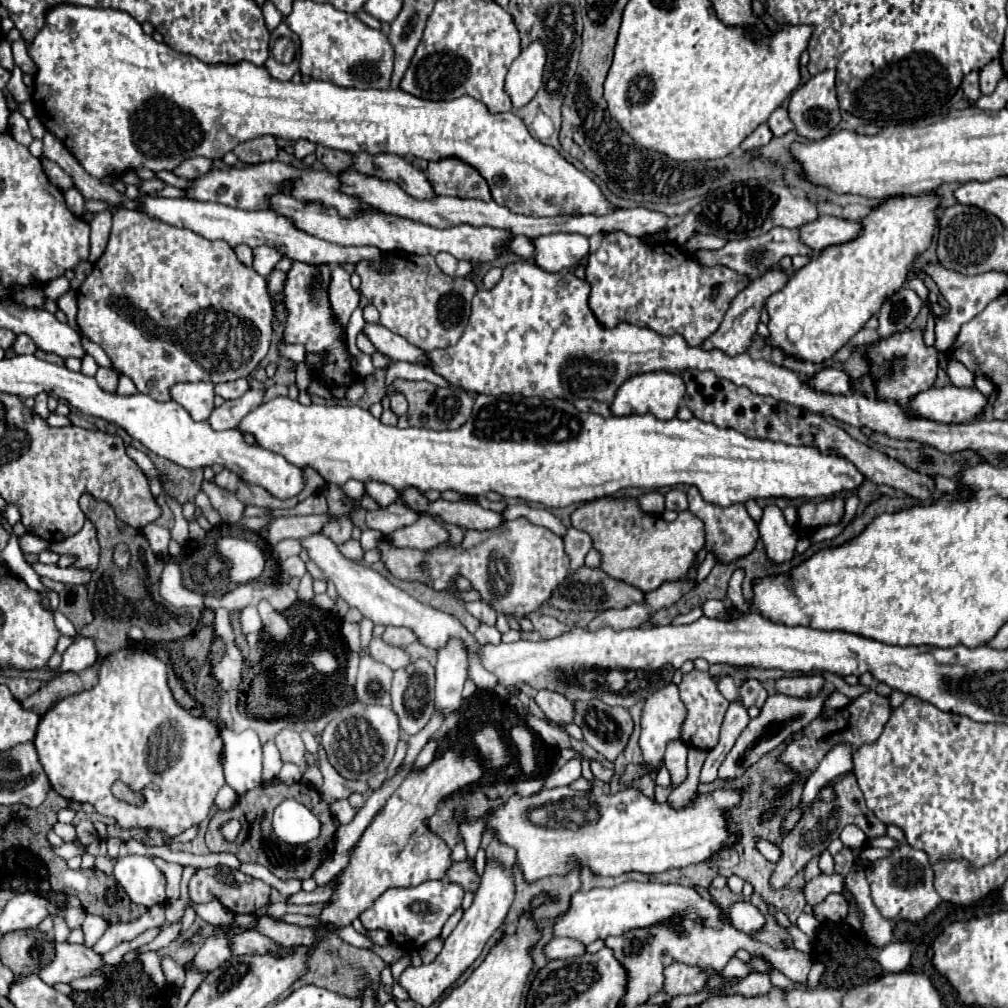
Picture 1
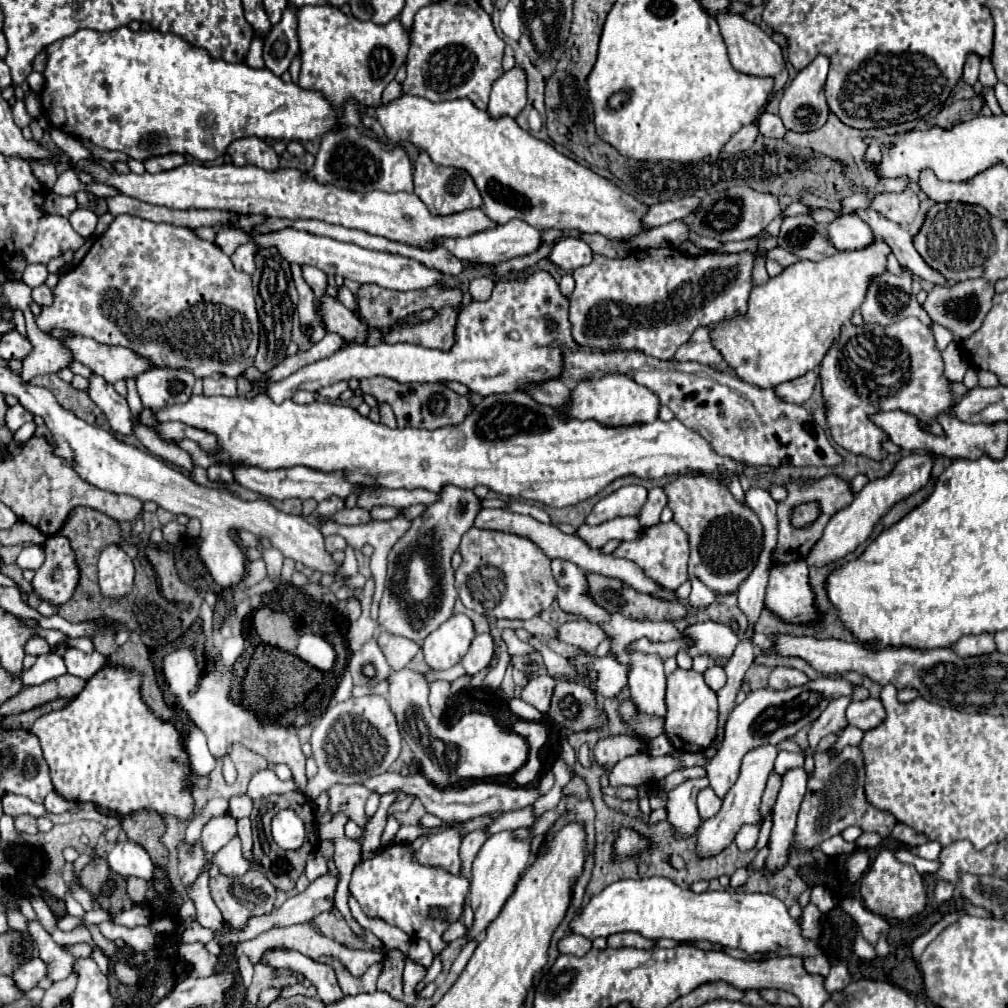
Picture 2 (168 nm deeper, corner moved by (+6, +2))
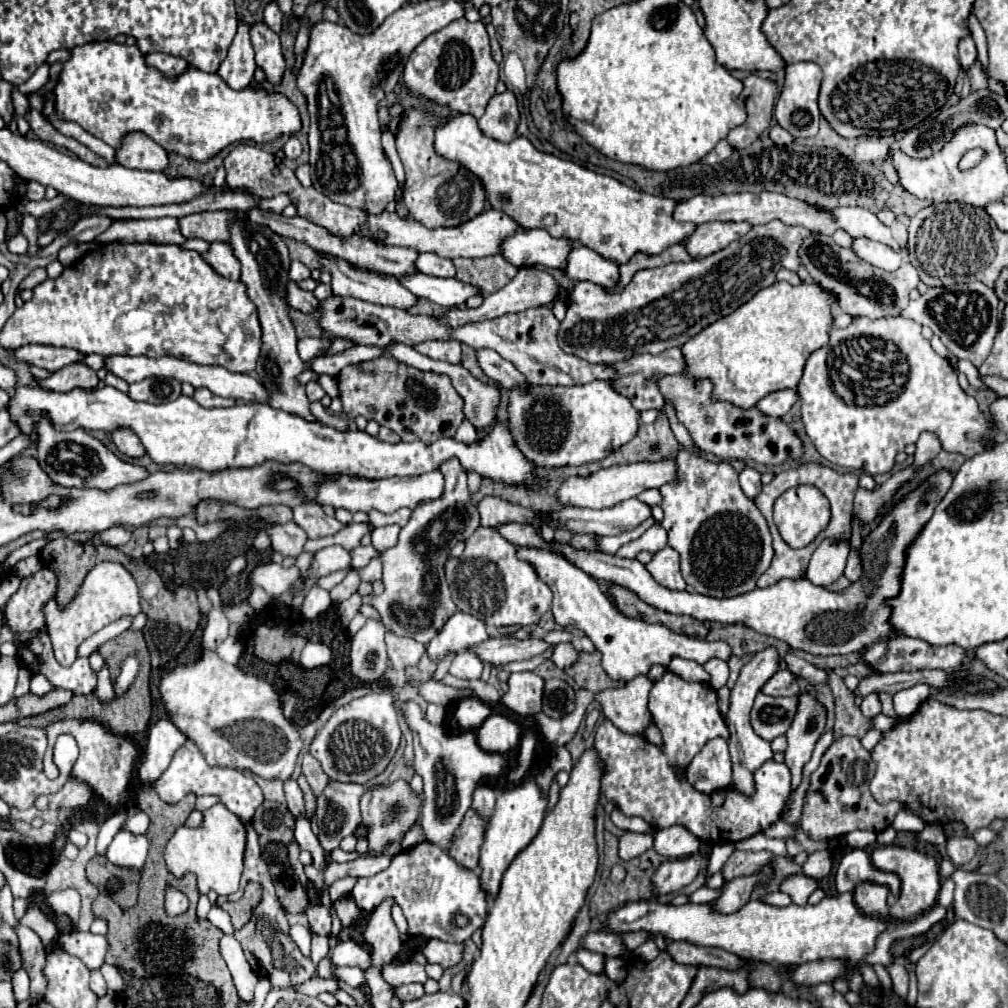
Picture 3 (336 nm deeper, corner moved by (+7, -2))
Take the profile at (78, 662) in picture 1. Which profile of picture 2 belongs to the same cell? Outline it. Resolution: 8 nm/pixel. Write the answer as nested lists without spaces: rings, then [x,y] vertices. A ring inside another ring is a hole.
[[[49,652],[49,654],[39,656],[37,662],[29,670],[21,670],[19,678],[23,680],[23,684],[35,686],[35,684],[43,684],[53,678],[59,678],[61,674],[67,674],[67,666],[65,666],[63,656]]]

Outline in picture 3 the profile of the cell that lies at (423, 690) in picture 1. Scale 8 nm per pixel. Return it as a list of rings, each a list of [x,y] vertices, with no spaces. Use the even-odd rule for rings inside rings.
[[[398,702],[398,708],[404,712],[414,734],[414,770],[424,778],[424,808],[420,820],[424,840],[448,850],[464,814],[472,804],[472,792],[480,778],[506,772],[514,762],[514,752],[488,754],[476,744],[474,732],[462,732],[456,738],[448,738],[442,728],[426,722],[420,706],[414,702]]]

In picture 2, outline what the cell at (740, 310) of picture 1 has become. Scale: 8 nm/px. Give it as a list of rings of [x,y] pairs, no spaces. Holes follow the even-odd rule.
[[[709,326],[697,328],[693,332],[693,336],[689,338],[689,342],[683,344],[675,352],[675,360],[681,360],[681,362],[685,362],[685,360],[697,360],[697,362],[713,366],[713,368],[719,368],[719,364],[725,364],[723,354],[713,346],[711,328]]]

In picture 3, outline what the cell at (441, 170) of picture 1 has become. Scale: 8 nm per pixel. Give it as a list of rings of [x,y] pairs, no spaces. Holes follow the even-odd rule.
[[[410,108],[404,112],[396,132],[396,150],[406,170],[404,204],[408,214],[426,228],[460,226],[478,216],[486,200],[486,192],[478,176],[458,162],[438,156],[434,150],[434,130],[444,126],[448,120],[450,116],[434,116],[422,108]]]

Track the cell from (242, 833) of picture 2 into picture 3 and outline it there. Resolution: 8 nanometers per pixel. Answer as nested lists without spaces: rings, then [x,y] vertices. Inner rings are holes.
[[[251,824],[246,825],[246,846],[244,852],[244,869],[242,872],[240,890],[232,896],[218,896],[216,904],[222,904],[226,900],[240,900],[244,886],[254,880],[258,884],[262,884],[262,902],[258,904],[258,908],[254,910],[250,922],[242,928],[234,932],[234,938],[240,942],[240,946],[244,948],[246,960],[252,966],[252,970],[258,976],[264,976],[272,982],[272,986],[276,988],[294,988],[306,980],[310,980],[314,976],[314,964],[310,958],[306,958],[298,946],[292,942],[292,938],[288,936],[288,922],[286,922],[286,914],[278,902],[278,896],[274,892],[274,882],[270,876],[269,867],[262,858],[258,836]]]

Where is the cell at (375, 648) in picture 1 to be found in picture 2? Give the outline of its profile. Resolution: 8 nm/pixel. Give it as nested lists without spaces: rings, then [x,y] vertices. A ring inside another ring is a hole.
[[[381,630],[377,634],[377,642],[379,642],[379,648],[383,650],[389,666],[393,670],[399,670],[399,668],[405,668],[409,664],[409,660],[417,654],[419,650],[419,644],[415,644],[413,640],[407,640],[407,638],[401,638],[401,636],[393,636],[385,630]]]

